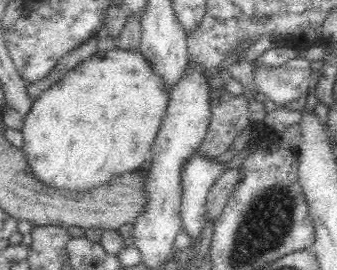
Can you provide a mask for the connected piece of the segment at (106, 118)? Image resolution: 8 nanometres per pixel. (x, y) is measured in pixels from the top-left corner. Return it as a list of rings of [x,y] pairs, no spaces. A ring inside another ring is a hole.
[[[118,47],[97,51],[33,100],[21,128],[21,150],[28,166],[36,174],[34,178],[42,184],[64,192],[94,190],[114,177],[141,171],[147,166],[168,104],[169,94],[163,79],[156,75],[150,62],[139,51],[124,51]]]

